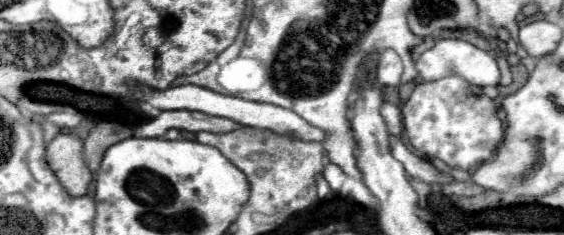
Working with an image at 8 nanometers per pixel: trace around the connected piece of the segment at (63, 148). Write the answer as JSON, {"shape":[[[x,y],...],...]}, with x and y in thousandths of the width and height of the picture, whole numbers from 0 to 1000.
{"shape":[[[105,566],[83,626],[83,685],[122,830],[154,830],[165,736],[151,702],[147,600],[137,574]]]}

